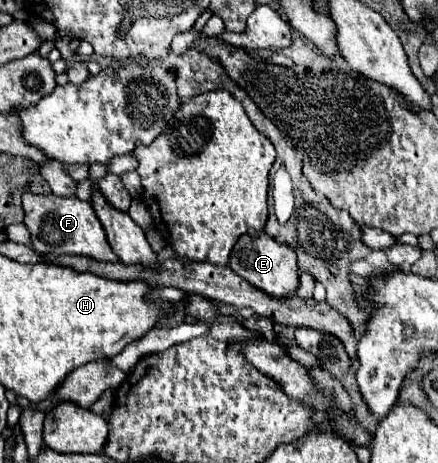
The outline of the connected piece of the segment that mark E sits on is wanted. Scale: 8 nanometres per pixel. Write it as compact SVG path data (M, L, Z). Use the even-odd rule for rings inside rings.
M259 233L257 237L243 235L235 243L235 247L231 251L229 267L239 277L247 279L247 283L251 283L259 291L263 291L263 293L267 293L267 295L271 295L275 299L283 299L283 297L295 295L295 291L299 287L299 267L297 267L297 255L295 255L295 251L289 245L277 243L267 233Z

